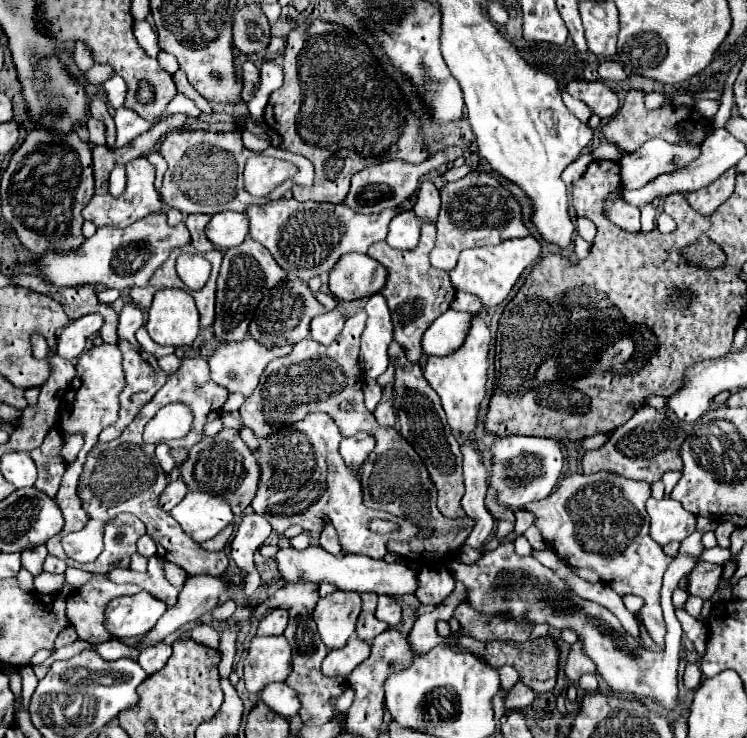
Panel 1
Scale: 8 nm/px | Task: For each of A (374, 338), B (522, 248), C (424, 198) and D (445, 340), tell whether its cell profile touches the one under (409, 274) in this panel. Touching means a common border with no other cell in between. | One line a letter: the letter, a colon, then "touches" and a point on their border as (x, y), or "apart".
A: touches (390, 314)
B: touches (451, 283)
C: touches (428, 222)
D: touches (427, 329)

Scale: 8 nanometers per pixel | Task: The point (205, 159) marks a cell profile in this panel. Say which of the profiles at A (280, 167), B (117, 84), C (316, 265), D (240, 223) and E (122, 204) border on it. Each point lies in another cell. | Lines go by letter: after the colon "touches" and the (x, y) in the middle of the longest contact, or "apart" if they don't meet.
A: touches (243, 181)
B: apart
C: touches (256, 205)
D: touches (228, 210)
E: touches (161, 199)

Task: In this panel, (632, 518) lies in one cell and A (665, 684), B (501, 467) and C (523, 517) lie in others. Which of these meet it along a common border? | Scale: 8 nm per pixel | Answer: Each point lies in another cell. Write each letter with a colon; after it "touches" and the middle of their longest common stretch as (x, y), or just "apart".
A: touches (660, 602)
B: touches (546, 496)
C: touches (531, 514)

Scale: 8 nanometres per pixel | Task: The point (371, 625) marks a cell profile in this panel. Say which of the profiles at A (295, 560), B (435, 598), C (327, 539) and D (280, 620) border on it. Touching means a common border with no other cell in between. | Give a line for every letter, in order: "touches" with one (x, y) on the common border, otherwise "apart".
A: touches (369, 592)
B: apart
C: apart
D: apart

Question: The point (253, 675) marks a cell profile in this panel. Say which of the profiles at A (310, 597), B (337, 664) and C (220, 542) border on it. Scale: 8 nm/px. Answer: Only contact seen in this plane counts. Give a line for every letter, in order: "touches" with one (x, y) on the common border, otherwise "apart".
A: touches (290, 655)
B: apart
C: apart

